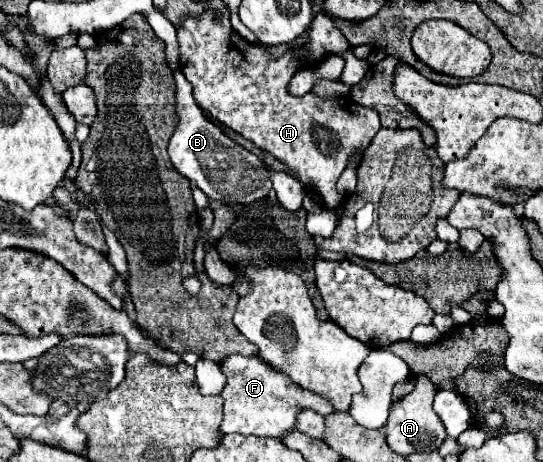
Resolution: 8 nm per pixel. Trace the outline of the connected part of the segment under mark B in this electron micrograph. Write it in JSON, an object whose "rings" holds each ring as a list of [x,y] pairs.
{"rings":[[[174,71],[176,79],[176,111],[180,115],[180,123],[170,139],[168,155],[172,165],[180,175],[184,175],[192,185],[202,189],[210,199],[224,201],[228,205],[238,203],[256,203],[268,197],[268,191],[272,189],[272,181],[268,179],[266,165],[234,143],[230,137],[226,137],[208,117],[206,113],[196,105],[192,95],[192,85],[184,79],[182,71]]]}

